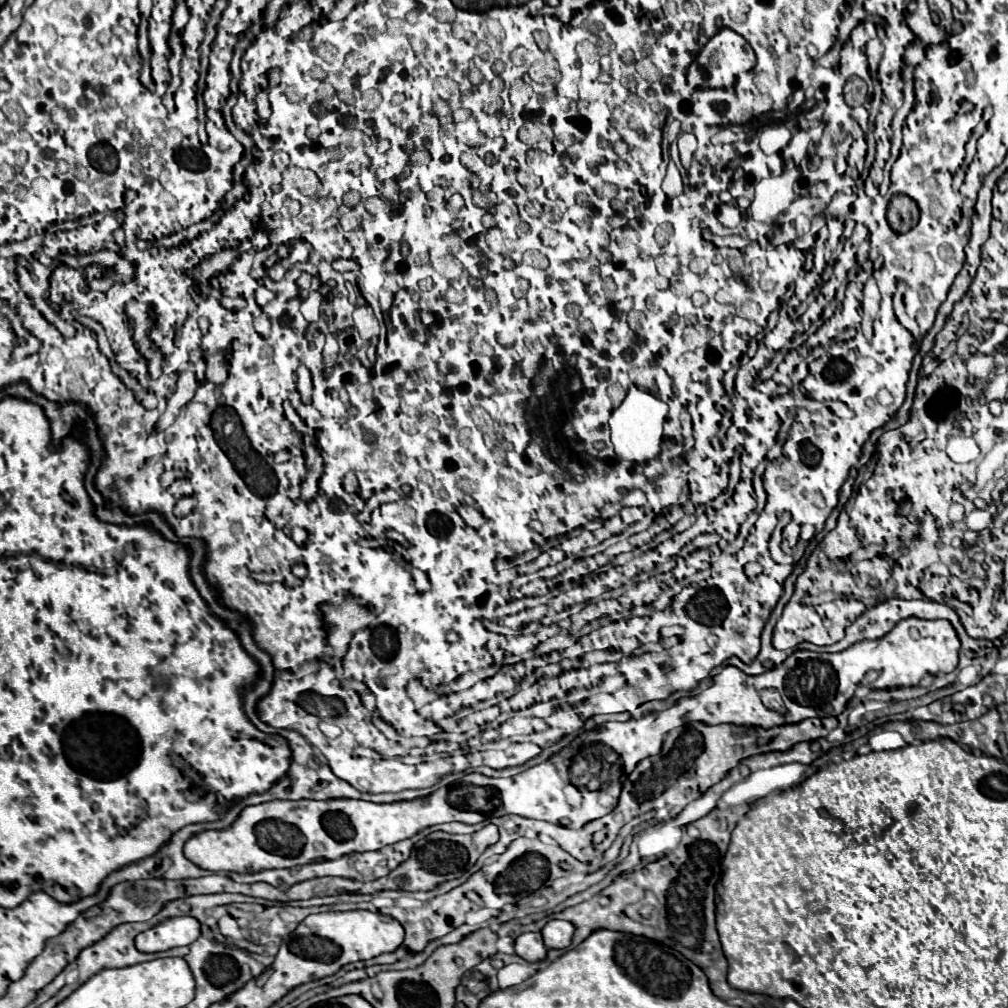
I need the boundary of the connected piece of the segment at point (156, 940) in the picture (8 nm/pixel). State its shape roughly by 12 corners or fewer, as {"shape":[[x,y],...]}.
{"shape":[[173,917],[135,937],[141,953],[189,945],[199,921]]}

